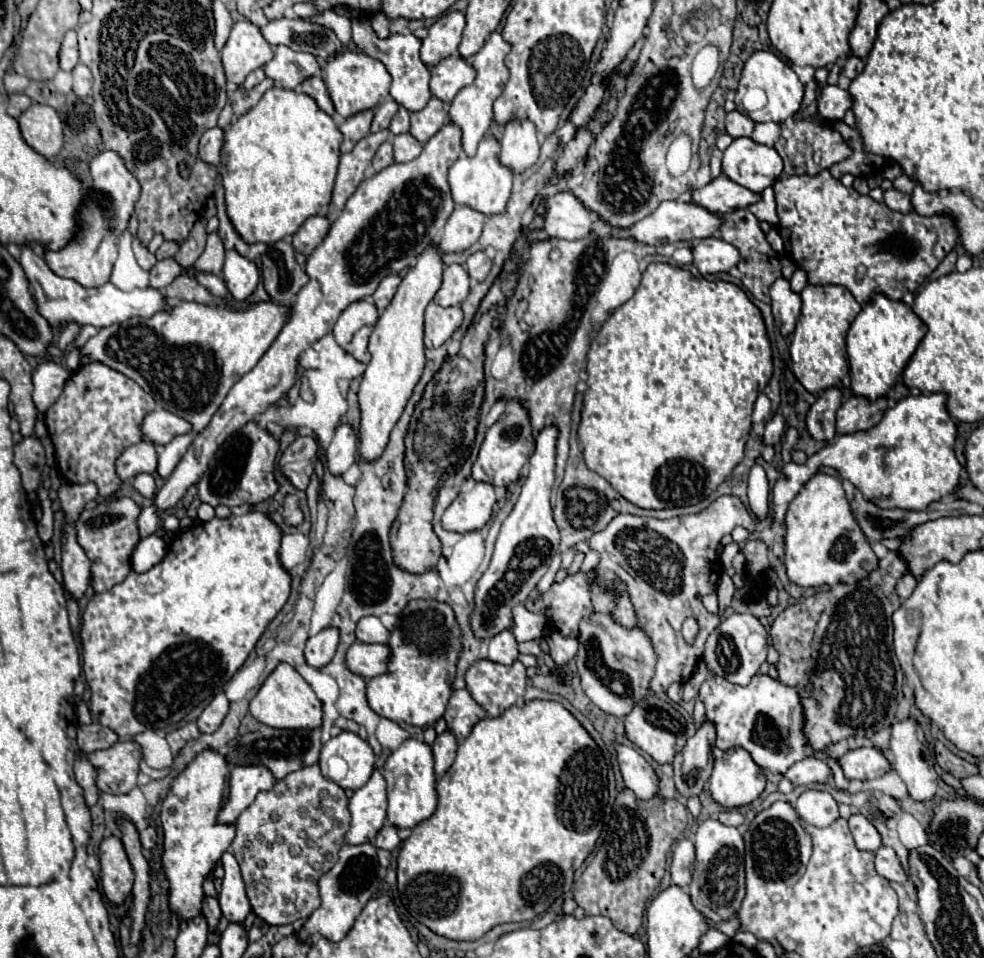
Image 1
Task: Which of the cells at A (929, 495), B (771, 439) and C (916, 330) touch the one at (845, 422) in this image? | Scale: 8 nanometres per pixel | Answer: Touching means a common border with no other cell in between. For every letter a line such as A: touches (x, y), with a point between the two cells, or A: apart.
A: touches (868, 429)
B: apart
C: touches (867, 398)

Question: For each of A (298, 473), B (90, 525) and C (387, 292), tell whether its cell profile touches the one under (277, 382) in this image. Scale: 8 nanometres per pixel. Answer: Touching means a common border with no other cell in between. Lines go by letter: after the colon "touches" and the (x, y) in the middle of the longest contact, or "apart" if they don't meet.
A: apart
B: touches (137, 523)
C: touches (382, 280)

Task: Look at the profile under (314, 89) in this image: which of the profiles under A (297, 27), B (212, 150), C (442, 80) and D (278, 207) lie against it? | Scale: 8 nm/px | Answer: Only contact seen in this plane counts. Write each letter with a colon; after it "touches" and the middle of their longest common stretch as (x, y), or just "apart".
A: apart
B: apart
C: apart
D: touches (317, 103)

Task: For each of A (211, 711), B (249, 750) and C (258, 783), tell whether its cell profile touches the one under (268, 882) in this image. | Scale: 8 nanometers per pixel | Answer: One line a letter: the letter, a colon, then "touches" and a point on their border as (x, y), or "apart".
A: apart
B: touches (298, 769)
C: touches (254, 799)

